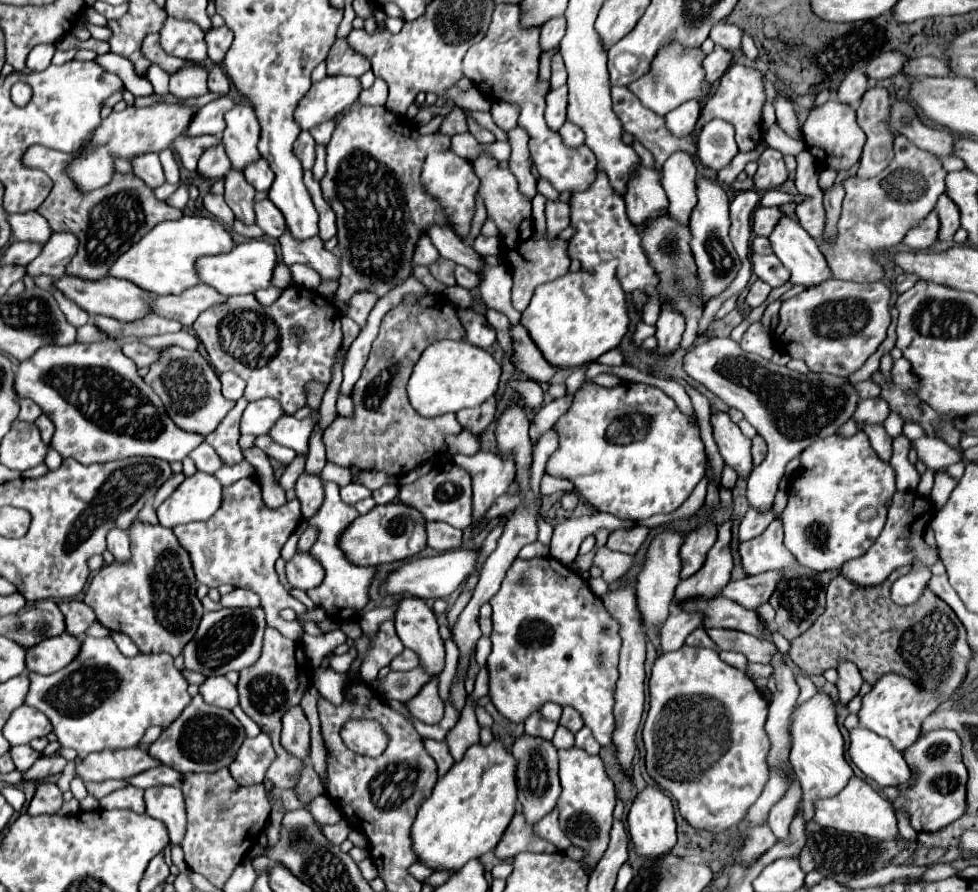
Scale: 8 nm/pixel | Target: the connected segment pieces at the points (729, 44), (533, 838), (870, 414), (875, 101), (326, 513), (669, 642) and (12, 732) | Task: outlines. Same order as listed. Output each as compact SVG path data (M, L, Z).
M727 20L723 22L717 22L711 32L709 32L709 38L717 44L717 46L723 46L723 48L729 48L729 50L741 50L741 28L737 28L735 24L729 24Z
M517 810L511 824L507 826L503 838L499 840L499 844L495 848L495 856L499 860L507 860L507 858L513 858L521 852L553 854L553 852L559 852L559 850L549 840L543 840L537 834L533 834L533 826L527 824L525 818L523 818L523 812Z
M871 398L871 400L859 402L859 406L851 418L857 422L857 426L861 430L867 424L881 424L887 416L889 416L887 402L883 398Z
M881 86L869 88L857 108L857 124L867 134L863 148L859 178L871 178L887 168L893 158L893 132L889 130L889 92Z
M325 482L325 502L323 502L321 510L309 520L309 524L313 528L317 528L317 540L309 552L323 566L325 580L317 588L309 590L307 596L313 600L315 606L323 608L327 612L327 616L331 616L331 618L345 616L345 614L351 614L353 618L357 618L359 612L369 602L369 586L377 574L377 568L363 568L363 566L355 566L353 562L349 562L345 552L339 548L339 536L343 534L343 530L347 530L347 526L351 526L351 522L357 516L359 516L359 512L341 500L339 486L333 482Z
M673 610L669 618L663 622L663 638L661 638L661 652L673 652L679 650L685 644L685 638L695 630L703 626L701 614L687 614Z
M31 706L17 708L3 726L3 734L11 746L29 744L29 740L47 736L49 732L51 732L49 718Z

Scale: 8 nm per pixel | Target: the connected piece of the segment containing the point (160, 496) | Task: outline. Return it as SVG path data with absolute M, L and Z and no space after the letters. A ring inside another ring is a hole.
M173 474L173 476L159 488L159 492L155 494L155 502L153 502L153 508L155 508L155 510L157 510L157 506L159 506L165 498L169 498L169 496L175 492L175 488L183 482L183 478L185 478L183 474Z

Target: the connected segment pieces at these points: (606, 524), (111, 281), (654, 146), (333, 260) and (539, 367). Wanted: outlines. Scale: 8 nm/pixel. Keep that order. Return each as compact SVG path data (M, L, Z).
M595 512L591 516L581 516L581 518L569 518L553 528L551 536L551 556L565 566L569 566L579 550L579 544L583 542L585 536L595 534L599 528L609 528L609 530L619 530L619 528L631 528L633 522L623 522L619 518L613 518L611 514L605 512Z
M63 276L55 282L55 288L59 288L63 294L67 294L67 298L77 302L89 314L103 314L103 316L111 316L111 318L123 320L123 322L133 322L133 320L139 320L139 316L145 318L147 314L151 314L153 294L145 292L143 288L139 288L133 282L127 282L123 278L107 276L107 278L97 280L97 282L83 282L79 278Z
M611 88L611 98L613 98L613 112L617 114L617 118L619 118L619 122L621 122L621 126L623 126L623 130L625 132L629 132L629 134L633 134L651 154L653 154L653 158L655 158L655 168L661 172L661 168L663 168L663 162L673 154L673 152L677 152L677 150L687 150L687 152L691 152L691 154L695 154L697 152L697 148L695 148L695 132L691 134L691 136L687 136L687 138L675 138L669 130L667 130L667 126L665 126L665 122L663 122L663 116L657 116L653 110L649 110L649 108L645 108L641 102L639 102L639 98L635 96L635 94L631 94L627 88Z
M287 230L279 238L279 244L283 252L283 262L287 266L305 264L317 270L321 278L339 278L339 258L323 248L323 240L319 236L295 242L295 238L291 238L291 232Z
M521 324L511 326L511 352L513 352L513 366L527 378L537 382L549 382L557 372L549 362L543 358L539 348L527 336L527 330Z

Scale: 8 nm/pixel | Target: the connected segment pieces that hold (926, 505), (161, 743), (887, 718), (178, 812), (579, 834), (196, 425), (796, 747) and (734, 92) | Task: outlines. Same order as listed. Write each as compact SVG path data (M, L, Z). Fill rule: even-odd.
M897 492L889 508L887 524L883 532L879 534L879 538L873 542L873 546L863 556L845 562L841 572L859 586L875 586L887 580L887 576L899 566L915 564L915 562L925 562L927 566L933 566L940 559L939 552L935 548L929 548L923 540L925 526L933 518L933 512L935 512L933 504L917 496L915 492Z
M193 696L191 704L181 712L181 716L161 732L161 736L151 744L149 754L157 758L161 764L179 770L181 774L189 772L215 772L219 768L229 766L235 760L237 750L245 740L245 728L231 714L231 710L215 708L203 702L203 698ZM217 724L217 730L215 730ZM185 740L185 746L183 746Z
M883 674L883 678L877 678L871 690L863 696L859 722L863 728L889 738L891 744L899 752L903 752L907 750L907 746L911 746L917 740L921 722L931 712L935 712L941 704L943 704L943 698L939 694L931 694L931 690L923 690L921 686L915 686L915 682L911 682L909 678L903 678L899 674Z
M153 786L145 790L147 814L159 818L169 828L173 844L181 844L185 834L185 802L179 786Z
M571 748L559 750L559 778L563 792L559 796L559 824L565 836L571 840L573 846L585 850L581 864L593 870L603 856L603 850L609 846L609 832L613 824L613 810L615 810L615 786L605 772L601 756L591 756L585 750Z
M175 344L161 350L159 358L149 366L145 382L151 384L155 394L165 404L167 414L181 430L197 432L201 436L213 432L217 424L225 418L225 414L235 406L235 402L223 398L219 376L215 374L211 364L199 352L189 352Z
M817 692L793 712L791 738L791 764L803 788L803 818L809 822L813 820L813 802L817 798L831 798L839 794L853 776L853 770L845 760L845 740L837 724L837 708L831 696Z
M733 64L723 78L719 80L719 86L715 94L707 100L707 104L701 110L701 118L697 124L697 130L713 118L723 118L735 126L735 138L741 152L753 150L757 144L761 144L761 108L765 102L765 86L763 86L763 74L757 68L745 66L745 64ZM713 108L713 110L705 110Z

